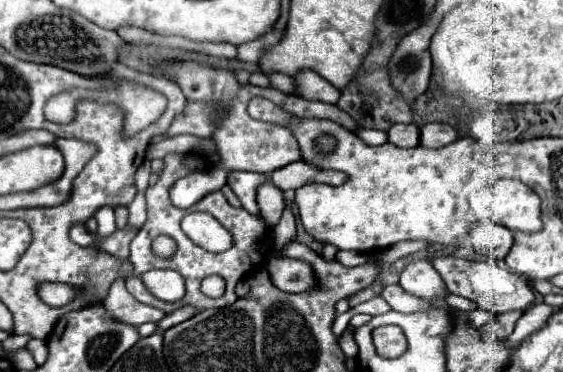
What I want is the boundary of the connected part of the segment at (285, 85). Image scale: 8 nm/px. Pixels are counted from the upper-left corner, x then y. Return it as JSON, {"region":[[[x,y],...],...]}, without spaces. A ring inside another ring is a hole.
{"region":[[[270,71],[270,73],[266,73],[266,75],[268,75],[270,85],[272,85],[274,89],[280,89],[282,93],[294,93],[294,81],[292,81],[290,75],[280,73],[280,71]]]}

